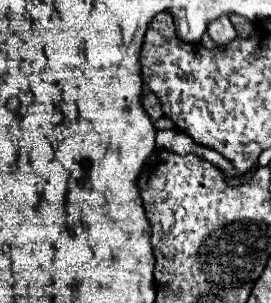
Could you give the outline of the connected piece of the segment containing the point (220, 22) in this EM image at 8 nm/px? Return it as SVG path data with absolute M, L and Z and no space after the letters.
M222 16L222 18L216 18L214 22L210 22L206 32L216 42L216 46L226 46L236 38L236 30L234 30L232 22L228 20L228 16Z

